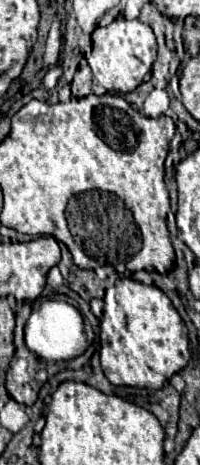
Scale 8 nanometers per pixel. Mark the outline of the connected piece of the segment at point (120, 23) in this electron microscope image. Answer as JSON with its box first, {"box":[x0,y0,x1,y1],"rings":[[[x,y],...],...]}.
{"box":[86,17,156,93],"rings":[[[124,17],[114,19],[106,27],[96,27],[92,33],[92,53],[86,56],[88,65],[94,73],[94,79],[108,93],[130,93],[134,91],[150,73],[150,67],[156,59],[156,37],[148,25]]]}

